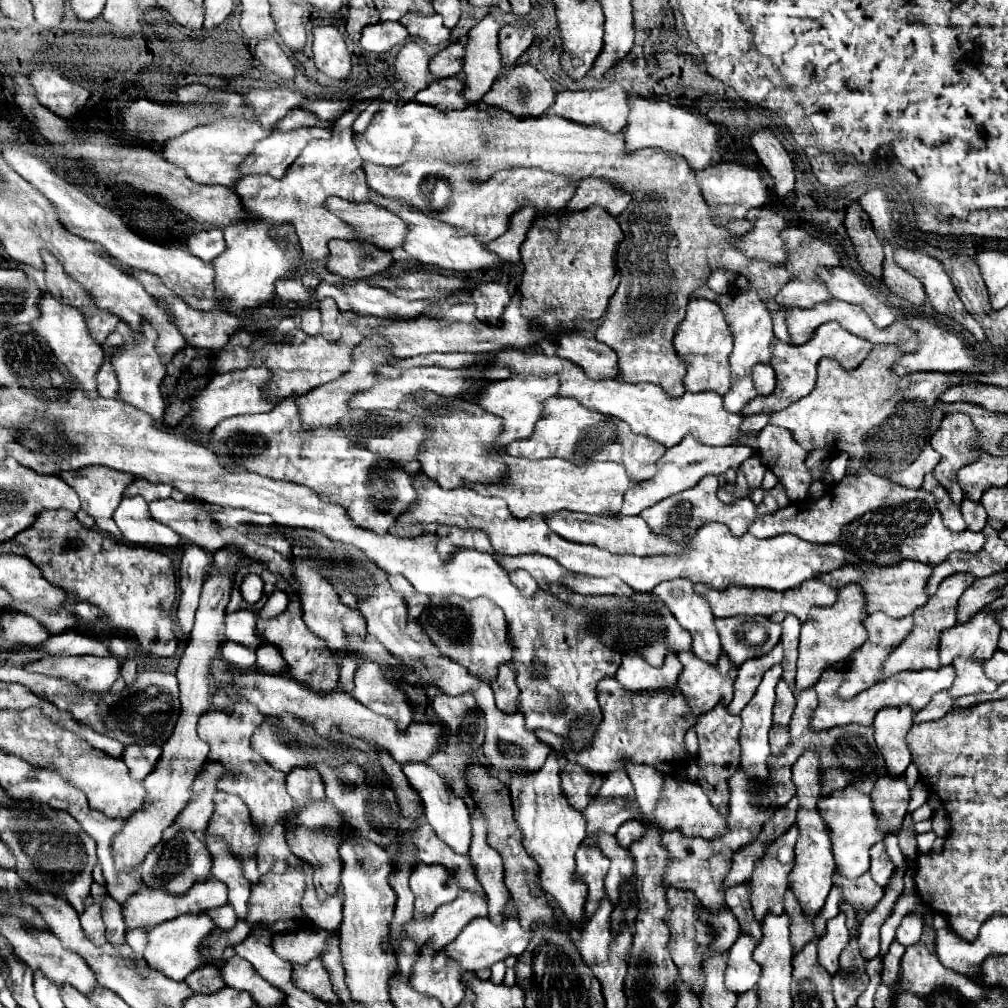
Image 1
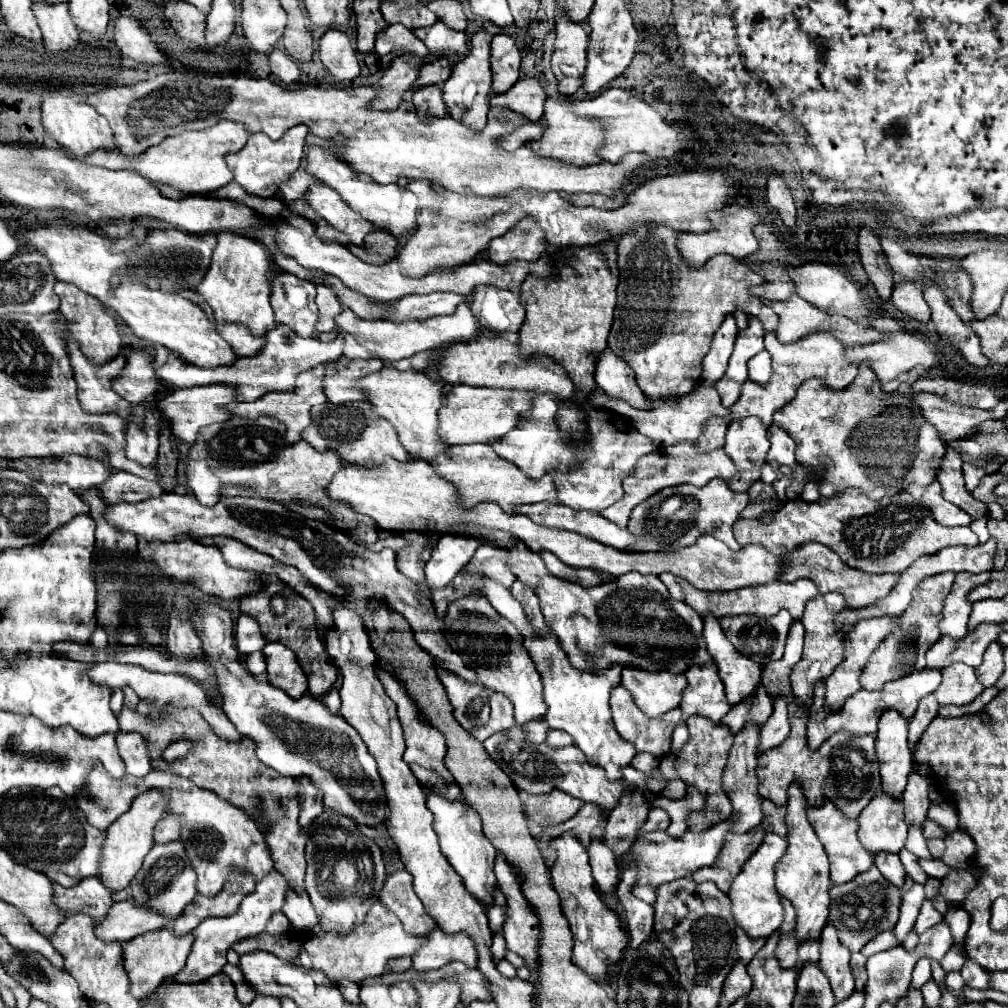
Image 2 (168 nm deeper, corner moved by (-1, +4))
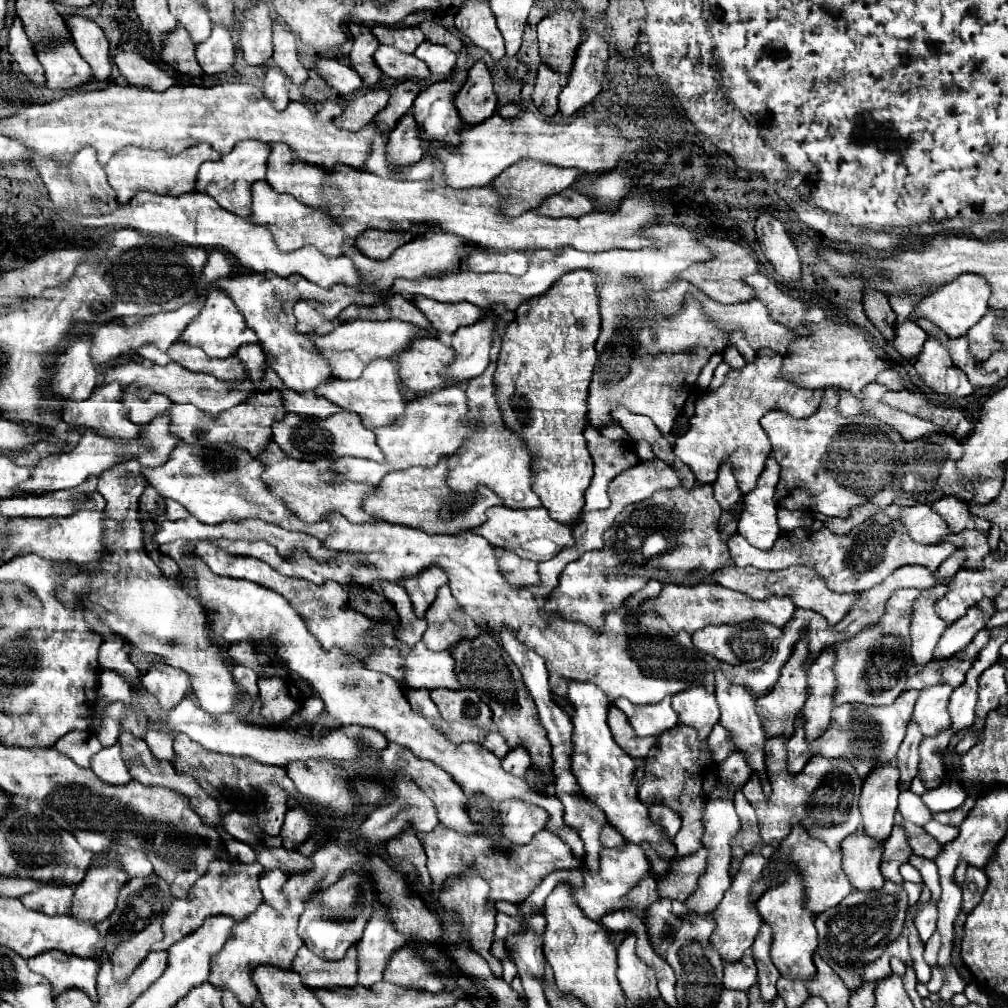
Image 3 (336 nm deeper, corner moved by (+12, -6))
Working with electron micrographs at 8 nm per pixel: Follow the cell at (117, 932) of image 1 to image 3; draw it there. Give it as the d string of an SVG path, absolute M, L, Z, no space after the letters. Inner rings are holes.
M41 886L25 896L21 896L21 902L37 912L45 914L69 914L71 912L71 900L73 900L73 888L71 886Z

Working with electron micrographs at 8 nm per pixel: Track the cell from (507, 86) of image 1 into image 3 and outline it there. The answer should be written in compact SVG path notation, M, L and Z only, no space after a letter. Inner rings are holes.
M515 102L501 104L501 106L497 108L497 114L503 116L503 118L515 118L515 116L523 114L523 106L521 106L521 104L515 104Z

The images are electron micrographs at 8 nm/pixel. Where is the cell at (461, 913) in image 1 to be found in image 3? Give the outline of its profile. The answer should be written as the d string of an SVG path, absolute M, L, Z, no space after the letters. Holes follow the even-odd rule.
M305 944L299 948L293 960L293 972L297 972L309 988L329 988L329 986L355 986L357 984L357 944L353 944L345 958L329 962L313 954Z

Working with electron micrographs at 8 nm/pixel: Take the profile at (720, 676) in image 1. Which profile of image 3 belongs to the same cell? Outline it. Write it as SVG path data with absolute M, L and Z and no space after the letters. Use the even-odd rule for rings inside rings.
M691 686L675 694L673 710L679 716L679 724L693 726L699 732L699 738L707 738L713 724L719 720L715 696L705 686Z

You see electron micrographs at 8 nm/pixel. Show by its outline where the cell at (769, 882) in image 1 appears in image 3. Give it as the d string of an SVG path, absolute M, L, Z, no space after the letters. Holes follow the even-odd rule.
M749 852L743 860L741 860L741 866L731 882L731 888L725 892L723 900L719 902L719 906L713 910L713 916L715 916L715 930L711 934L711 942L713 942L713 948L719 952L719 956L723 960L737 960L743 956L743 952L747 948L751 948L757 932L759 932L759 926L761 926L761 916L755 908L755 902L751 900L751 890L753 890L753 884L759 882L761 878L761 872L767 864L767 858L763 858L759 852Z

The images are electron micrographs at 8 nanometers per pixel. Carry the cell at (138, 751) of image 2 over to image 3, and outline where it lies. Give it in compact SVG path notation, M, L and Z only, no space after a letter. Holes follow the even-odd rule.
M119 744L103 748L101 752L97 752L93 756L91 766L93 766L93 772L107 784L119 786L119 784L127 784L131 780L131 774L121 758L121 746Z

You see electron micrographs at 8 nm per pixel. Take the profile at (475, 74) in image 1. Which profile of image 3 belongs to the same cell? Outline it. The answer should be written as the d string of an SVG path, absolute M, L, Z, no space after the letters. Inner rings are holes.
M449 80L429 84L413 104L413 116L423 130L423 140L441 138L443 142L461 144L461 132L465 128L459 110L455 108L455 86Z

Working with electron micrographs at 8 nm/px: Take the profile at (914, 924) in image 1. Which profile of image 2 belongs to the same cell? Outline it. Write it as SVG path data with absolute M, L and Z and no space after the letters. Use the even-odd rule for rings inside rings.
M926 900L926 902L922 904L922 908L920 908L920 914L918 914L918 920L916 920L916 924L914 924L914 930L916 930L918 934L922 934L922 932L926 932L928 928L932 928L932 926L938 924L938 922L942 922L942 914L932 906L930 900Z

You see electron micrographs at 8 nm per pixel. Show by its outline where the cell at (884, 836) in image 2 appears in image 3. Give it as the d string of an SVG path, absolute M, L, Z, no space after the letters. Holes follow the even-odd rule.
M857 830L849 834L841 842L843 850L843 870L853 882L855 890L877 890L883 886L883 878L879 872L881 862L881 842L865 834L863 830Z

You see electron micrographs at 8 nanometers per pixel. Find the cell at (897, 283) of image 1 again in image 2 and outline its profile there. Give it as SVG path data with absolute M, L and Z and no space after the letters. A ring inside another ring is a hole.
M914 282L896 284L890 300L904 316L914 318L914 320L924 322L924 324L930 322L930 308L924 300L922 284L914 284Z

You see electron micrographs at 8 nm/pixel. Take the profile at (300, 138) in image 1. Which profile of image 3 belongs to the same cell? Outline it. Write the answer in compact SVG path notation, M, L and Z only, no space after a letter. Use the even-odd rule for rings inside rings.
M253 140L237 142L237 146L229 154L225 154L221 160L201 164L201 170L197 176L197 192L209 194L211 198L215 198L215 202L221 208L233 214L249 216L251 214L251 186L257 180L265 180L269 154L271 154L271 144L253 142Z

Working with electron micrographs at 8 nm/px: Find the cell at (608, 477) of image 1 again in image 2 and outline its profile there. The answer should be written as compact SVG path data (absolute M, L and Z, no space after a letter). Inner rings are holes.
M466 444L452 446L450 456L438 456L432 464L438 476L446 476L450 484L456 486L456 492L462 496L462 508L472 508L480 502L496 502L504 512L512 514L512 508L518 504L530 502L558 502L552 474L546 474L540 480L526 478L514 464L502 460L488 444Z

